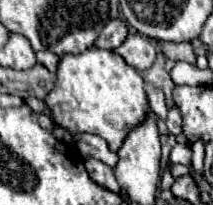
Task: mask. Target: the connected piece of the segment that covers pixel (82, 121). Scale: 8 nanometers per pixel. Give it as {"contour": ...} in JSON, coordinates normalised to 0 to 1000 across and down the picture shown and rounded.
{"contour":[[[413,234],[385,263],[300,263],[263,341],[263,429],[207,478],[244,537],[244,585],[338,654],[432,644],[479,663],[545,741],[601,644],[704,556],[667,371],[526,244]]]}

